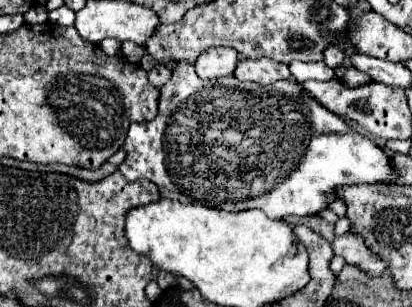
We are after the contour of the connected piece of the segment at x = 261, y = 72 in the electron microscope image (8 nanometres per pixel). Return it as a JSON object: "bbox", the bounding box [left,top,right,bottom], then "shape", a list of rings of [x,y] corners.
{"bbox":[234,59,290,85],"shape":[[[242,59],[234,71],[234,77],[240,81],[256,81],[262,85],[276,83],[280,79],[290,79],[290,69],[284,63],[276,63],[274,59]]]}

